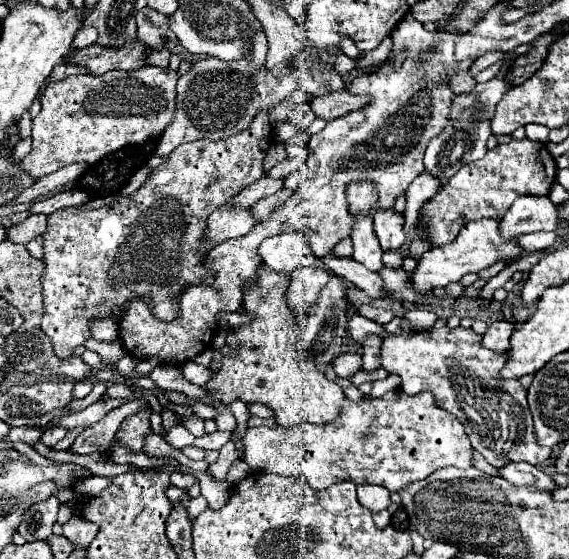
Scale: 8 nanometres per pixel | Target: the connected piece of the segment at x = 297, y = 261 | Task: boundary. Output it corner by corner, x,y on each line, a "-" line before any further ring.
287,232
263,240
259,254
265,266
279,274
287,274
289,278
293,276
293,270
311,266
315,262
309,240
297,232

